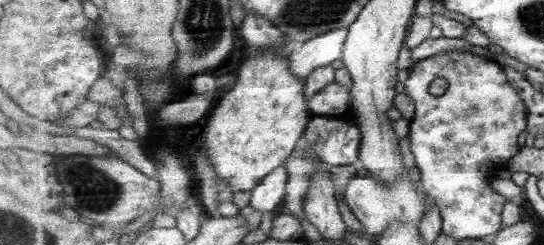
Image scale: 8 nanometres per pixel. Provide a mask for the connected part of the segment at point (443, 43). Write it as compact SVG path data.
M429 38L425 40L421 46L411 50L411 58L414 62L431 58L437 54L449 51L459 51L465 49L469 53L482 56L483 58L489 58L495 60L495 53L490 53L489 48L483 48L483 46L473 46L469 44L467 40L463 38Z

